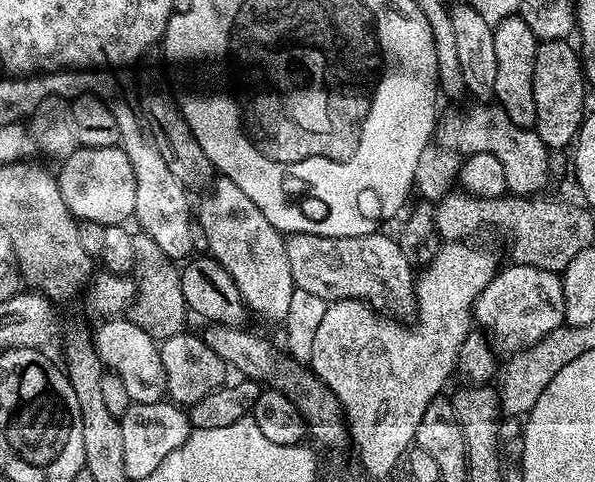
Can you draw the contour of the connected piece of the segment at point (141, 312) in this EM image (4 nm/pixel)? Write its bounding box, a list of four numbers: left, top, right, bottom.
[129,230,189,342]

